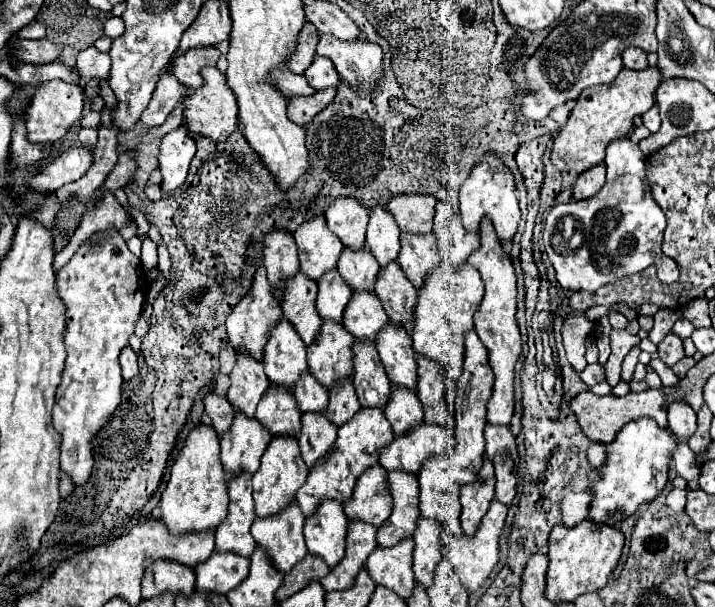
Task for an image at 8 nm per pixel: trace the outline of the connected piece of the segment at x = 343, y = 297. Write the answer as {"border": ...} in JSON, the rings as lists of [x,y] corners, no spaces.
{"border":[[[337,270],[325,274],[319,282],[319,296],[317,296],[317,312],[323,320],[331,320],[343,324],[343,312],[349,304],[351,292],[349,286],[341,280]]]}

